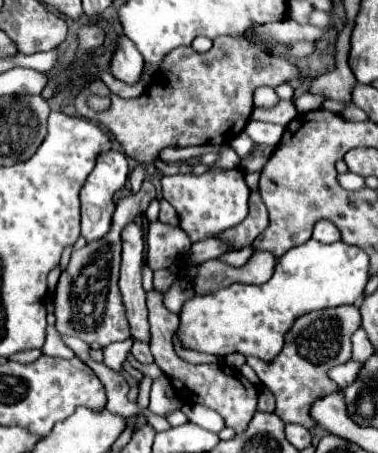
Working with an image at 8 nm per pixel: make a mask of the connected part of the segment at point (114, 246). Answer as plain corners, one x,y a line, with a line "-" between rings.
145,180
137,194
129,194
117,200
113,226
109,234
105,234
105,238
99,238
97,242
87,242
81,250
73,250
69,266
61,272
53,298
57,332
67,336
77,336
87,344
99,342
103,348
113,342
127,340
131,336
117,286
119,264
121,264
121,230
129,222
133,222
137,214
143,214
153,198
155,198
155,186
149,184
149,180

